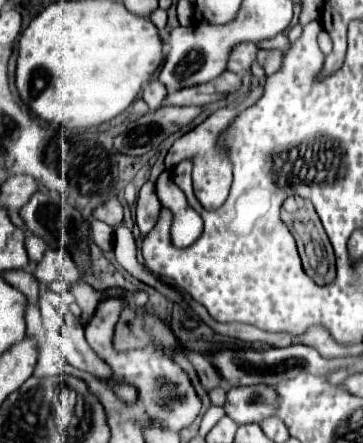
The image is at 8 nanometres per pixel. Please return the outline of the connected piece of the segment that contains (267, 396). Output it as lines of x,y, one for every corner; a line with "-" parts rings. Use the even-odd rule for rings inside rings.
251,385
251,387
233,387
227,393
225,411
235,423
261,423
267,417
275,415
275,407
279,407
279,395
275,395
273,385

